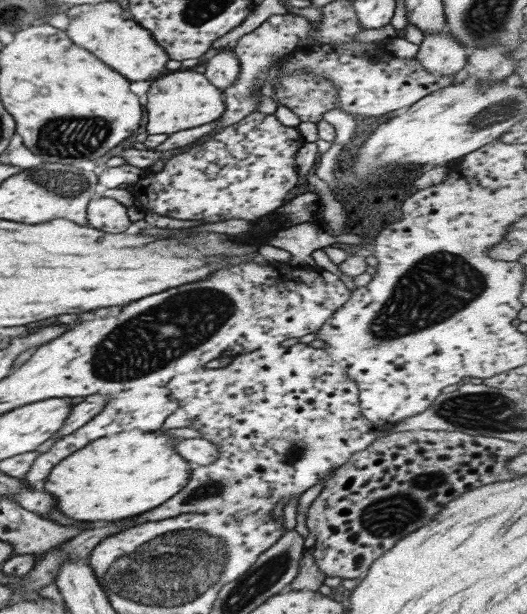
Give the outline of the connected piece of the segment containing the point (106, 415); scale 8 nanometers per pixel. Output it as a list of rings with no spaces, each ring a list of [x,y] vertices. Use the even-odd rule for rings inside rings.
[[[143,381],[133,383],[135,387],[125,389],[116,395],[110,395],[108,402],[103,406],[103,409],[95,415],[85,425],[79,427],[76,431],[60,437],[52,447],[44,453],[38,454],[33,460],[29,471],[23,477],[23,483],[28,488],[33,488],[37,481],[47,478],[49,470],[58,464],[62,459],[74,451],[81,450],[87,446],[87,443],[92,443],[100,437],[110,436],[123,431],[141,431],[141,432],[157,432],[163,420],[165,420],[175,407],[163,407],[162,393],[169,395],[169,389],[163,387],[155,387],[155,385],[145,385]],[[154,427],[157,427],[155,429]]]

